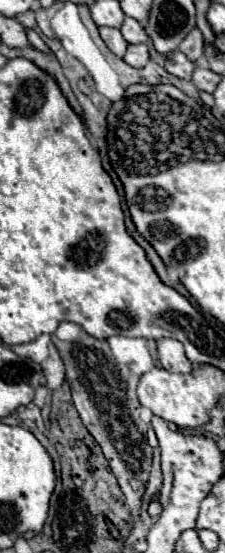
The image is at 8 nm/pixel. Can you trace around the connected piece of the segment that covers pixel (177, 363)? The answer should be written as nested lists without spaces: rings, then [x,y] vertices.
[[[172,338],[158,340],[158,362],[168,372],[180,372],[180,374],[192,372],[192,362],[186,358],[184,346]]]

